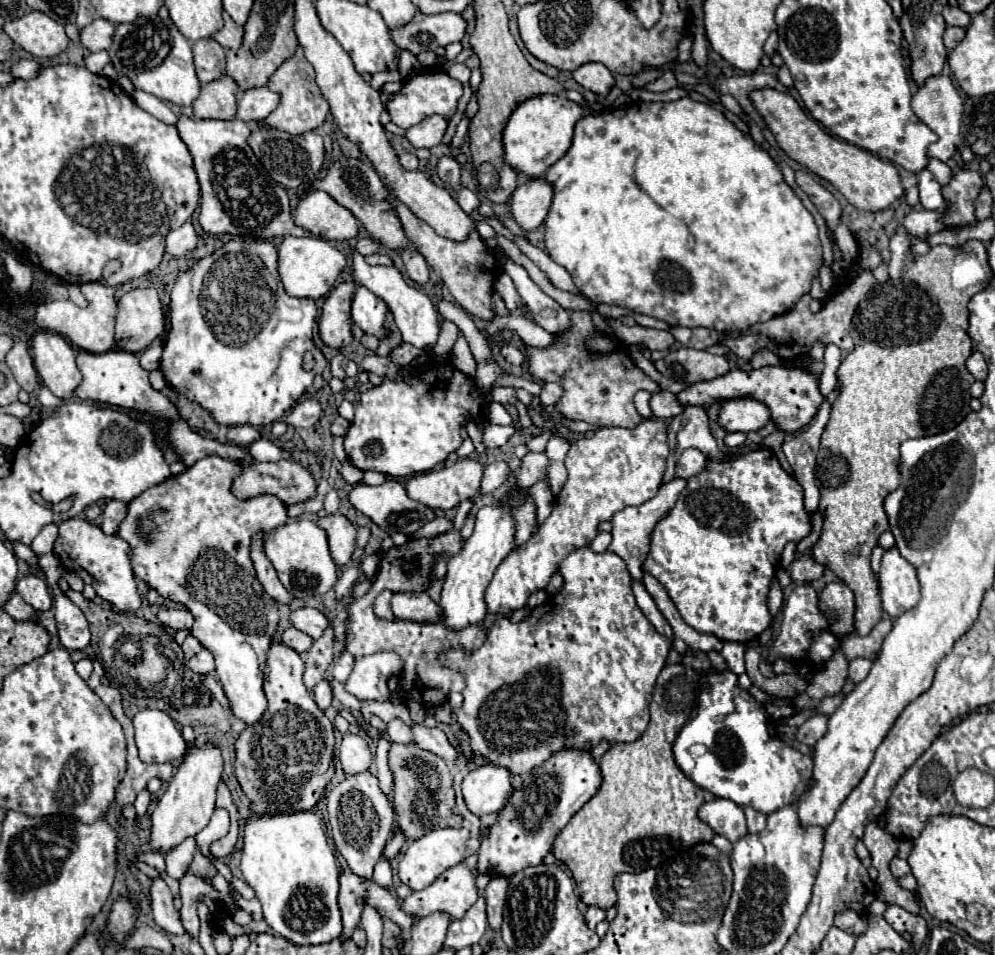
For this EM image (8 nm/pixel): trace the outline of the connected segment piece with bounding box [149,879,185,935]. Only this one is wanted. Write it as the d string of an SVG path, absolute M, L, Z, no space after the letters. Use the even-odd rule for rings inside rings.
M151 879L151 911L153 921L165 931L173 935L183 935L185 929L179 919L179 911L173 907L173 895L163 879Z

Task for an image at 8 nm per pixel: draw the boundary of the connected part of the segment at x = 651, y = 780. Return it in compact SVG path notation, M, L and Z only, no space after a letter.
M679 663L663 667L663 671L657 677L653 699L649 705L651 721L647 731L633 743L613 743L607 749L607 753L599 761L601 775L603 775L599 793L591 801L587 801L587 805L583 805L583 809L575 813L575 817L571 817L571 821L567 823L567 829L563 829L559 837L555 837L553 855L557 857L557 861L569 867L577 883L579 899L587 907L593 905L607 911L609 907L615 905L617 901L617 895L613 889L615 875L641 873L695 843L713 839L715 835L713 829L697 817L699 805L705 801L705 791L699 785L695 785L689 777L683 775L683 771L675 765L675 759L671 753L675 736L689 721L689 715L697 705L699 687L701 687L699 675L693 669L687 669Z

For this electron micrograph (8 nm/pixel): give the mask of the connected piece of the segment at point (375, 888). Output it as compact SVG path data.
M341 869L339 873L339 909L343 917L343 939L351 937L353 929L359 925L363 907L371 905L397 923L405 933L411 929L415 919L399 909L399 901L373 879L363 879L353 871Z

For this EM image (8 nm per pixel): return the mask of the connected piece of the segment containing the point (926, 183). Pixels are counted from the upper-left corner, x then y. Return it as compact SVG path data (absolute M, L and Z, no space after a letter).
M923 169L917 173L917 187L919 187L919 201L925 209L941 209L945 207L945 199L941 195L941 185L935 181L935 177Z

